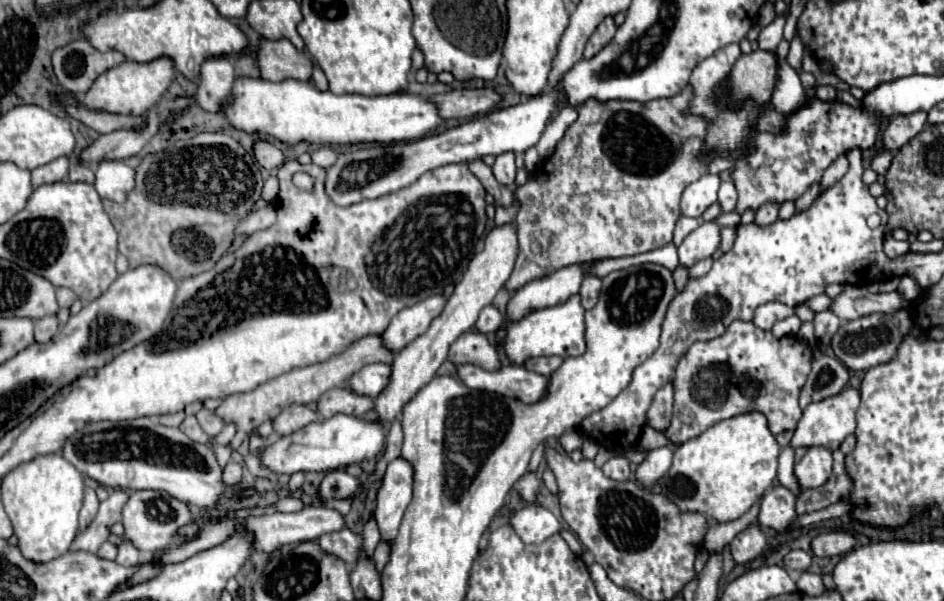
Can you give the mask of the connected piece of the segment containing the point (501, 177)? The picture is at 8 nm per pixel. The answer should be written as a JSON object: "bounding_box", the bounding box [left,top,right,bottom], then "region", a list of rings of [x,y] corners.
{"bounding_box":[492,152,516,188],"region":[[[504,152],[500,156],[496,156],[496,162],[492,166],[492,172],[494,172],[494,178],[508,186],[508,188],[514,188],[514,180],[516,180],[516,164],[514,164],[514,152]]]}

